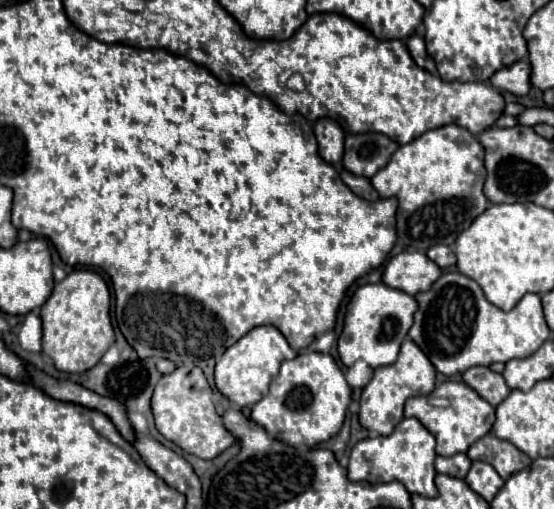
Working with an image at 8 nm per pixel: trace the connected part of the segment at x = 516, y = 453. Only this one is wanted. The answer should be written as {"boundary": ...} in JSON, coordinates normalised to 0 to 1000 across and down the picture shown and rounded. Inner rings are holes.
{"boundary":[[[881,851],[863,862],[845,882],[845,898],[852,906],[881,906],[903,929],[906,941],[917,941],[924,929],[935,929],[939,921],[949,921],[960,910],[949,890],[942,890],[917,866],[899,862],[892,851]]]}

